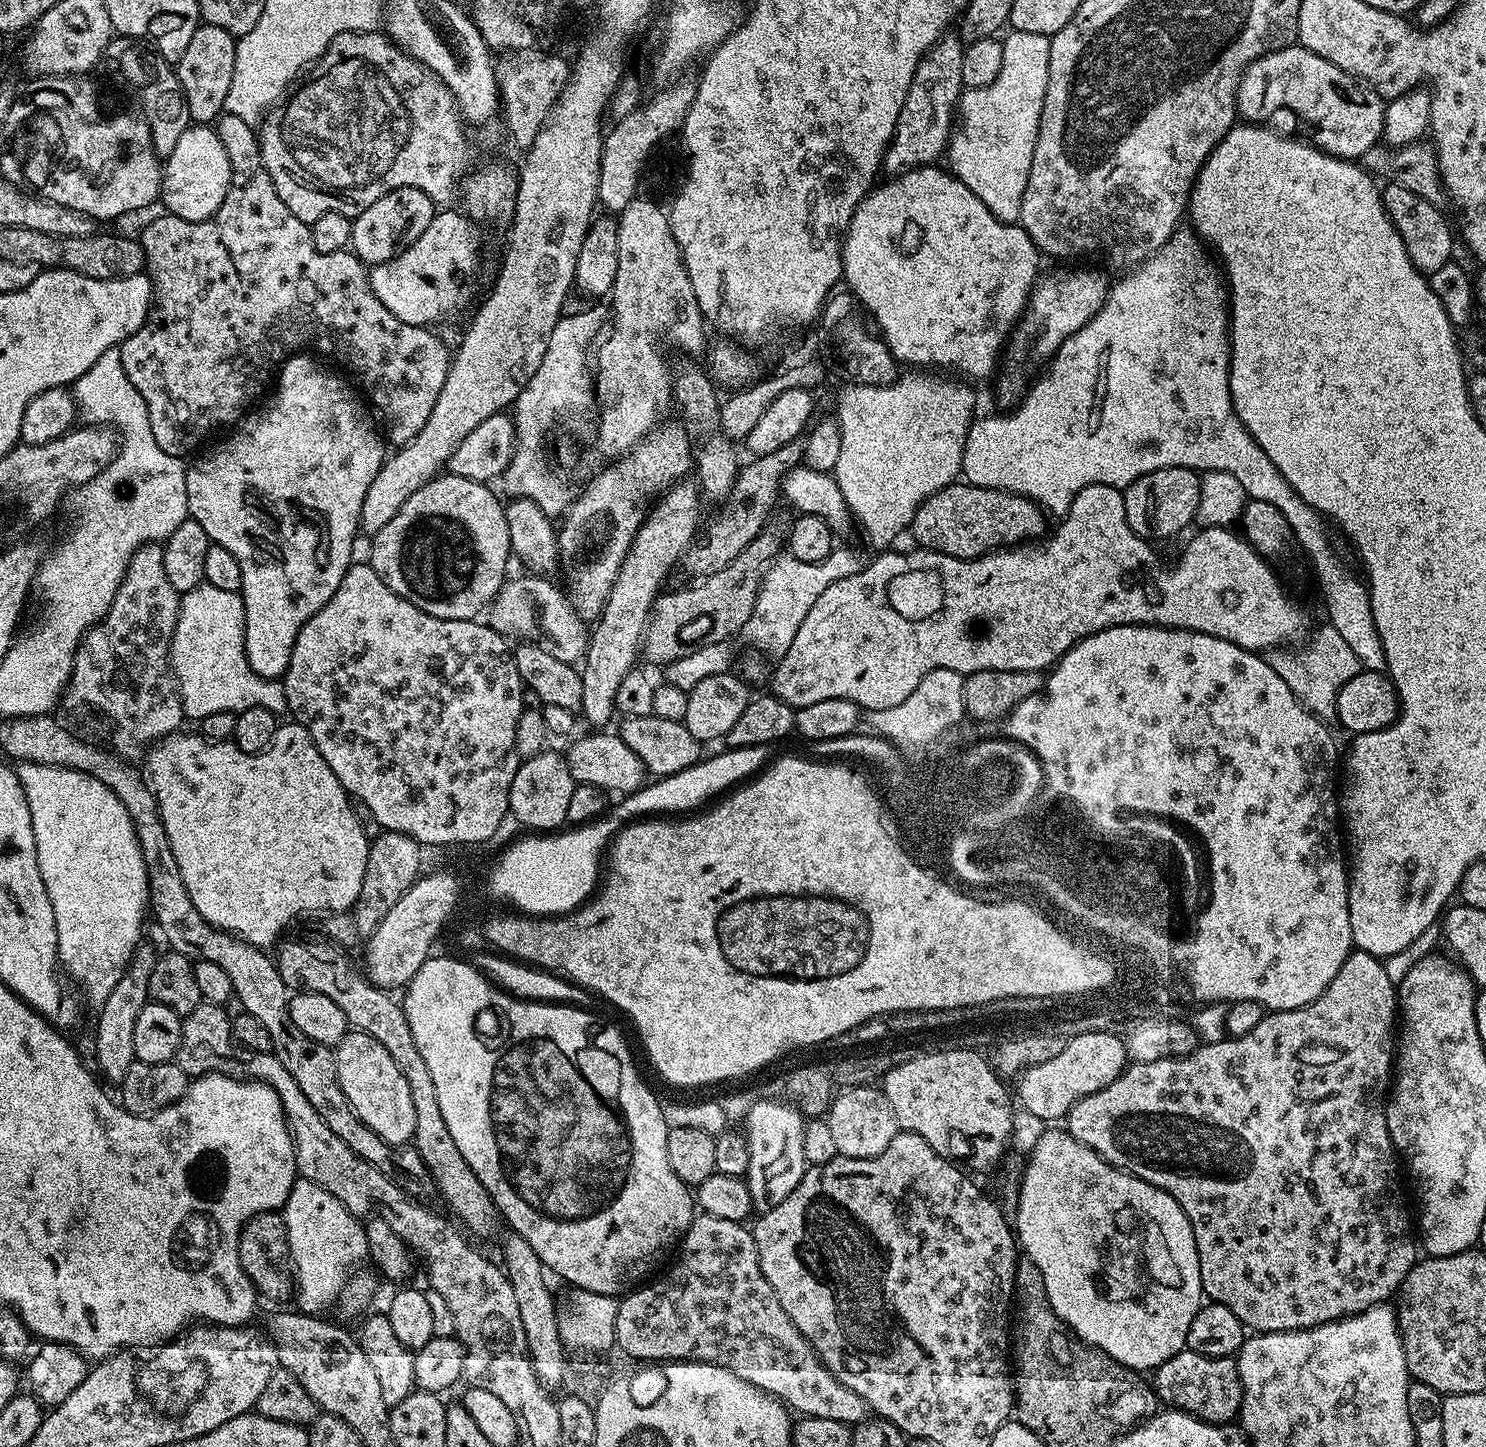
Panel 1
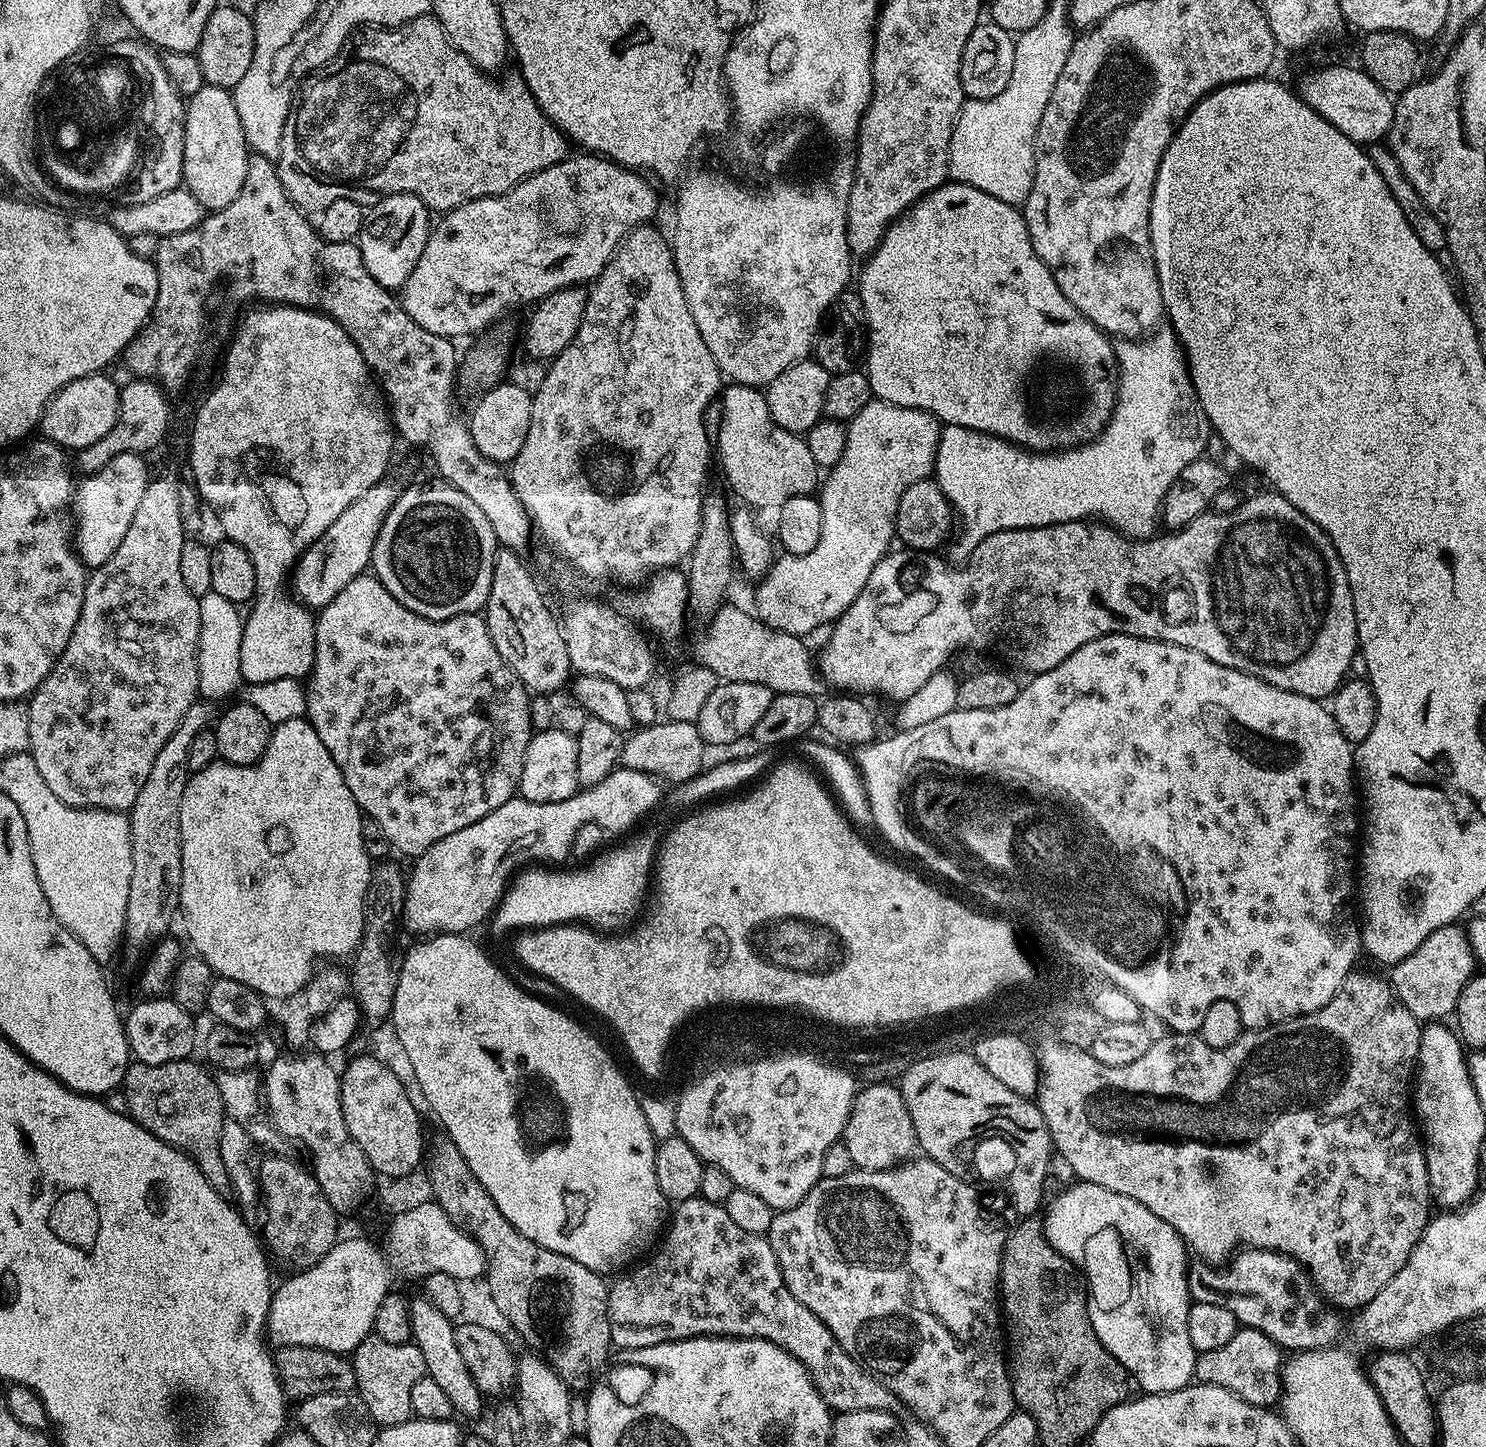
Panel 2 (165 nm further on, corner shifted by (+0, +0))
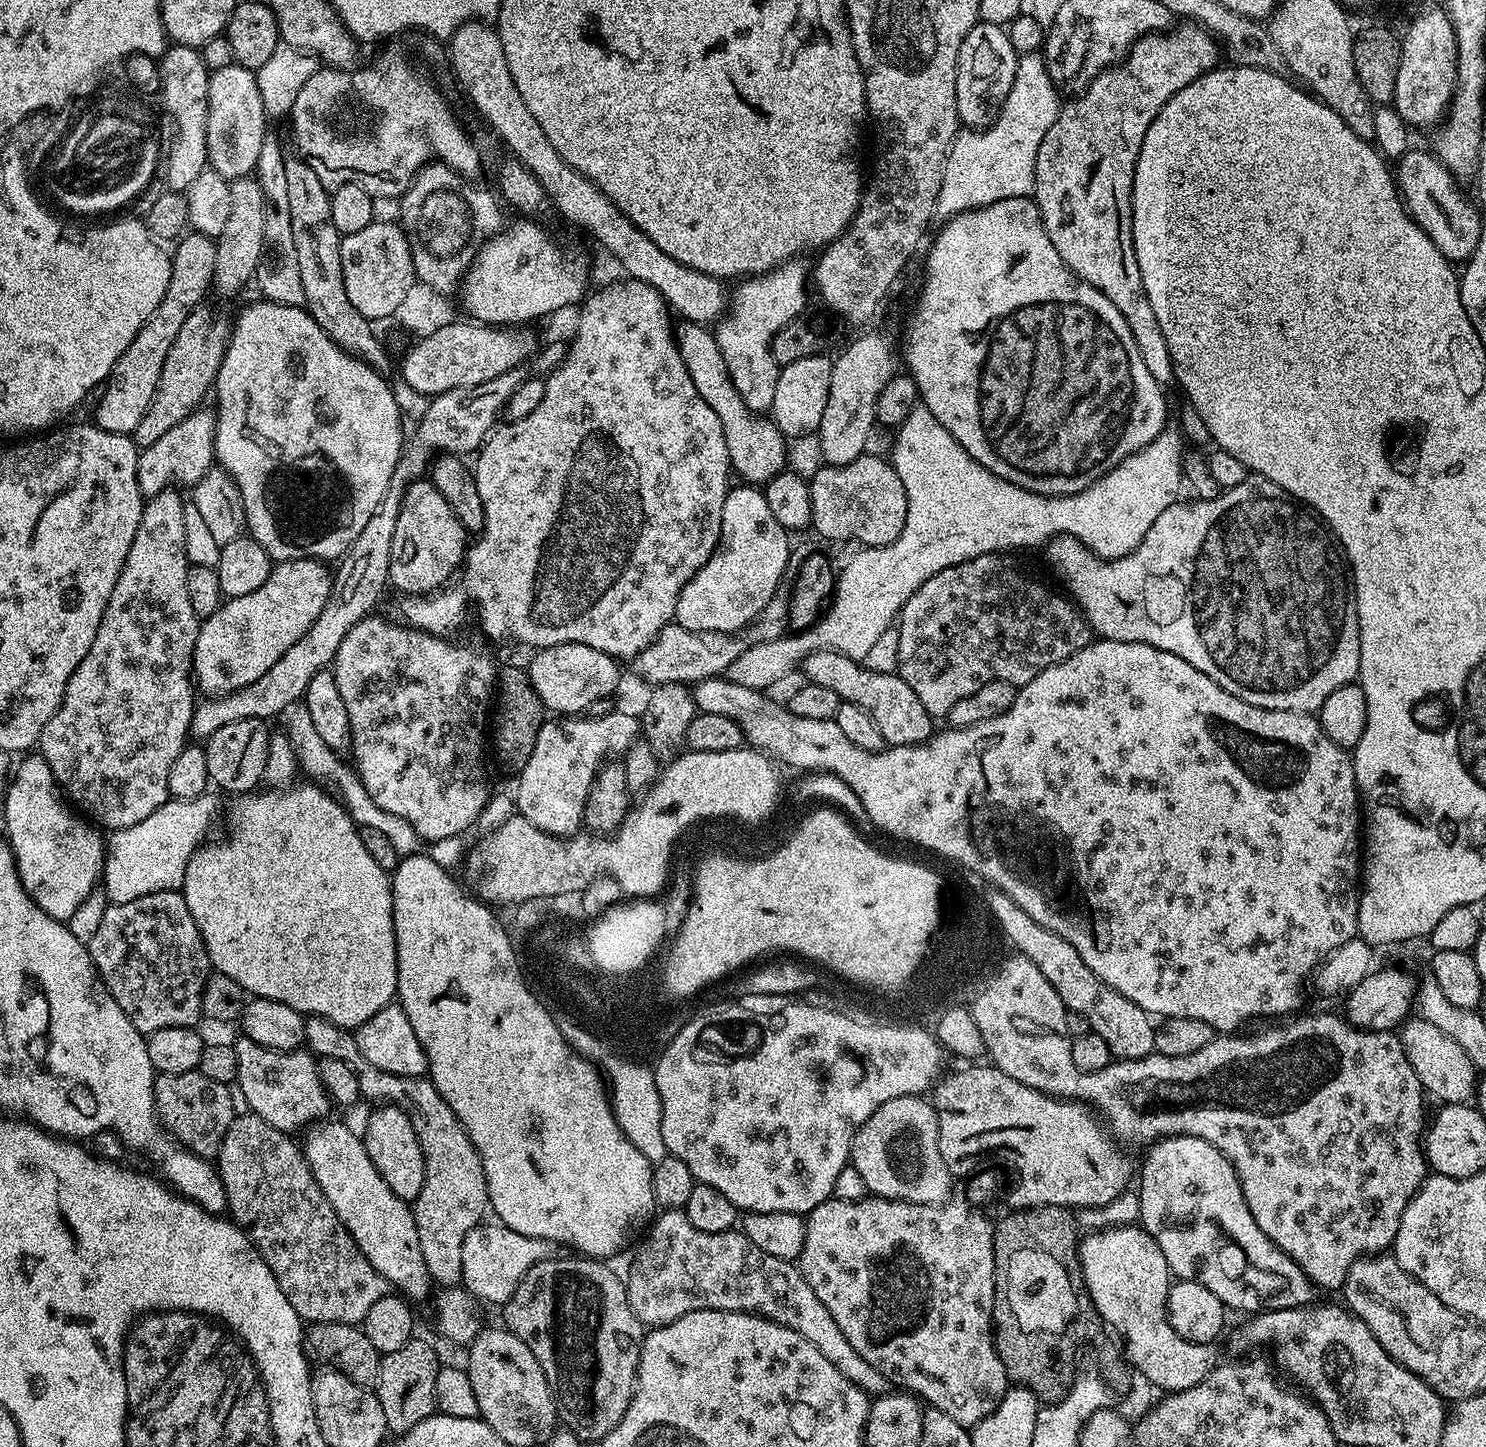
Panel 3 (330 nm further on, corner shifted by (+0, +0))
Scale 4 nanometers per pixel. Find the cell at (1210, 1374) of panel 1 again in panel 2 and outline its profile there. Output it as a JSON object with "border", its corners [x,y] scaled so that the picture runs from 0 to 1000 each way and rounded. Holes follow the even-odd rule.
{"border":[[[834,916],[825,930],[820,930],[820,933],[812,933],[806,936],[803,951],[807,956],[822,958],[828,961],[828,963],[833,963],[836,969],[853,973],[861,967],[862,945],[863,932],[857,926],[852,925],[849,919]]]}

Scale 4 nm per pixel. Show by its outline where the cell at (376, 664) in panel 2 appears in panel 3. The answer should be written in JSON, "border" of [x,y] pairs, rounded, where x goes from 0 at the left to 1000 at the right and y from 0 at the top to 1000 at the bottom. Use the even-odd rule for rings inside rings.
{"border":[[[253,425],[244,426],[238,433],[238,435],[236,435],[233,441],[230,441],[230,446],[227,446],[227,452],[222,462],[223,469],[227,471],[227,480],[236,496],[236,507],[237,508],[236,523],[237,522],[236,527],[238,529],[238,533],[242,537],[246,549],[257,560],[260,560],[260,563],[265,563],[273,567],[282,580],[283,578],[284,580],[288,581],[287,582],[293,582],[312,578],[312,575],[317,569],[320,570],[322,567],[324,560],[330,552],[328,531],[326,529],[326,502],[328,500],[329,502],[330,500],[330,490],[332,487],[332,479],[335,472],[335,459],[320,448],[306,445],[304,441],[292,440],[289,437],[284,437],[282,434],[277,433],[274,431],[266,431],[258,426]]]}

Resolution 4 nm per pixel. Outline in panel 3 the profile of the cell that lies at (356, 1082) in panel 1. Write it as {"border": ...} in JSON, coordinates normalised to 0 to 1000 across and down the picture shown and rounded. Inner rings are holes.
{"border":[[[256,764],[248,774],[248,777],[244,782],[244,787],[246,792],[246,798],[249,798],[249,803],[260,814],[260,820],[268,825],[268,828],[279,831],[284,822],[285,816],[285,798],[284,792],[281,792],[281,786],[279,784],[279,778],[276,773],[270,766],[266,764]]]}

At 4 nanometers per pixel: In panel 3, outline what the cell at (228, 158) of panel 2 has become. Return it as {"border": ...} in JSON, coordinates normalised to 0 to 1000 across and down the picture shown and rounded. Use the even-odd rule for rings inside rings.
{"border":[[[156,44],[144,48],[140,53],[140,81],[139,82],[139,101],[140,113],[144,118],[154,126],[172,120],[176,98],[182,93],[182,81],[176,73],[172,49]]]}

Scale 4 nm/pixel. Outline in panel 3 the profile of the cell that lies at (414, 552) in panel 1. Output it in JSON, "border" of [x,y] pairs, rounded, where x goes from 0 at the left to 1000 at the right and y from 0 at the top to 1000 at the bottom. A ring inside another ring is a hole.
{"border":[[[290,331],[280,332],[272,340],[268,364],[265,364],[261,397],[263,406],[272,412],[287,412],[297,408],[303,402],[301,400],[310,395],[316,376],[316,370],[312,361],[303,352],[303,347],[295,341]]]}

